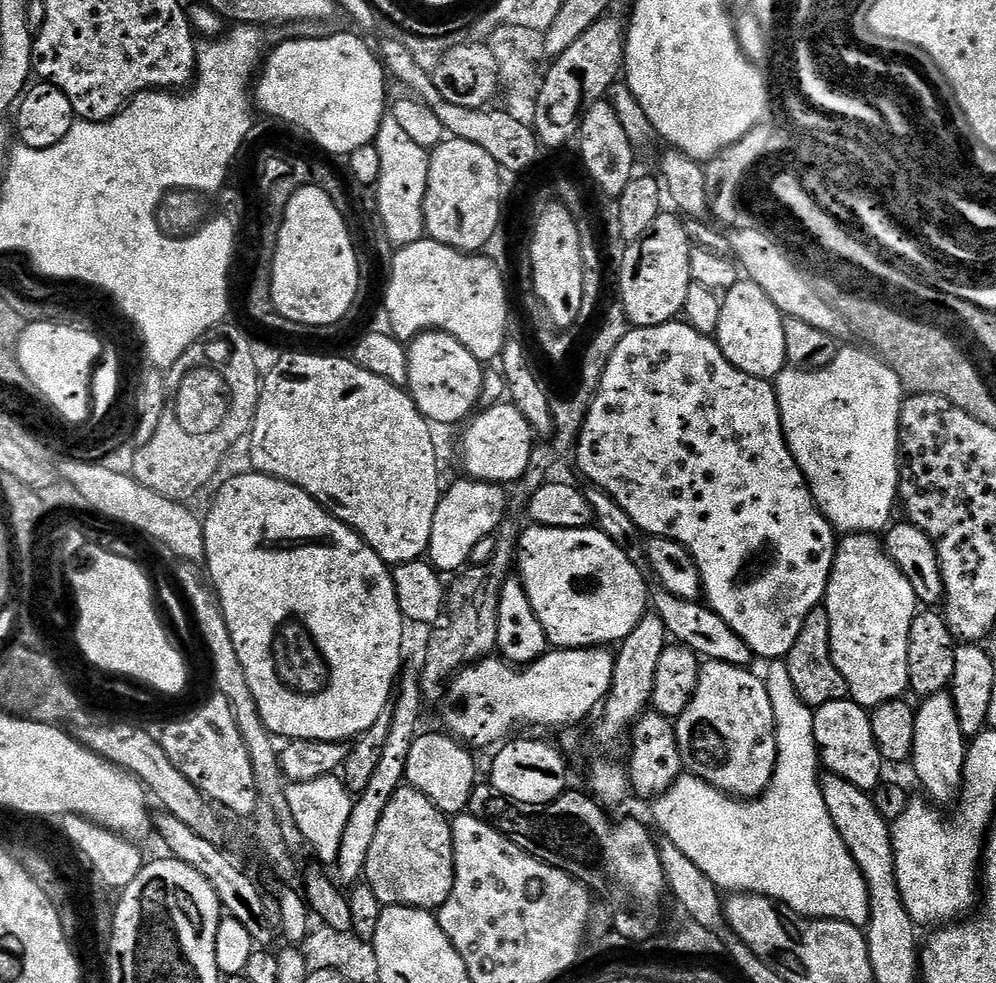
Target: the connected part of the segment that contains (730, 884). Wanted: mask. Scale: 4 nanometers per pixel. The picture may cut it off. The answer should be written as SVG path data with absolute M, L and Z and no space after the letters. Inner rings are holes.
M774 660L767 665L766 683L770 706L774 706L776 719L776 769L768 789L752 799L728 796L691 774L682 774L661 796L655 797L652 816L663 835L710 882L728 894L769 896L787 911L813 920L841 920L863 929L868 923L868 887L834 822L826 810L818 779L818 753L812 733L813 709L796 696L790 670L784 660Z

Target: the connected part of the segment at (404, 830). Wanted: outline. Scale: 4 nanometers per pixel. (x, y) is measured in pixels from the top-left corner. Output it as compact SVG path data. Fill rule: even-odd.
M401 786L382 813L363 879L386 906L439 910L454 886L452 825L418 789Z

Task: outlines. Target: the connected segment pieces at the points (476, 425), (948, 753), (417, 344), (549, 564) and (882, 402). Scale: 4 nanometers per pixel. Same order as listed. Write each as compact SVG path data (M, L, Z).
M501 402L489 408L477 411L475 415L467 421L468 429L464 432L464 437L460 440L460 460L464 463L464 468L469 477L474 480L481 480L487 484L508 485L516 479L521 478L526 471L526 466L530 463L530 454L534 447L534 433L530 422L522 416L512 402Z
M947 691L925 696L915 709L914 740L910 765L916 771L916 780L924 787L923 795L937 805L955 801L964 782L966 738L958 726L958 714Z
M421 332L407 345L406 391L425 420L433 425L467 421L477 411L485 365L462 342L445 332Z
M541 524L525 527L520 536L519 566L518 579L524 583L530 606L534 606L534 614L538 614L538 622L542 622L542 630L546 630L553 649L619 645L649 611L648 586L642 574L596 526L578 530L547 528Z
M867 347L844 348L837 351L836 357L826 365L813 372L803 372L800 368L791 366L785 367L783 372L774 377L774 387L776 390L776 401L780 411L780 421L784 431L784 441L788 444L788 449L792 452L792 457L798 462L802 474L808 483L808 489L812 491L812 497L816 499L816 506L820 513L832 523L833 529L840 534L855 534L857 532L867 532L869 534L880 534L893 523L892 511L897 511L898 497L900 494L900 408L905 402L906 393L898 374L881 360L875 352Z

